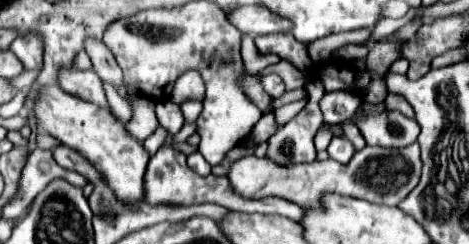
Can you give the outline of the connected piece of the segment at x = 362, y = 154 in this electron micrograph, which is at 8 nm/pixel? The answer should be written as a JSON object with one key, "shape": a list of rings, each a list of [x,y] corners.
{"shape":[[[417,142],[395,150],[395,148],[375,148],[365,146],[363,150],[355,152],[349,164],[339,164],[335,160],[325,162],[311,162],[311,164],[297,164],[297,166],[277,166],[267,158],[257,156],[243,156],[231,164],[227,178],[235,194],[243,198],[265,198],[265,196],[279,196],[291,200],[305,208],[317,208],[319,200],[325,194],[339,194],[349,198],[361,198],[373,204],[387,204],[397,206],[407,194],[417,186],[421,180],[421,148]]]}

